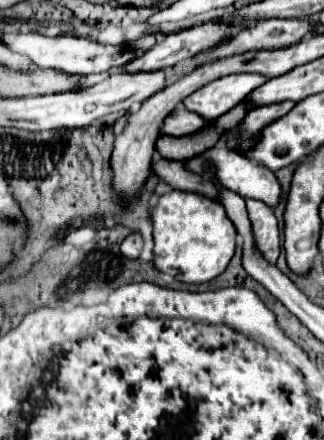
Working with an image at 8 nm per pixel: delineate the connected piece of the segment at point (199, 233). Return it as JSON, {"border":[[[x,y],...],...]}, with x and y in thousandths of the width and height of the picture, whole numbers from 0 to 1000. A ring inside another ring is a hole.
{"border":[[[528,432],[491,445],[466,482],[466,509],[478,545],[478,609],[540,636],[577,645],[645,641],[676,627],[719,586],[731,527],[670,455],[633,450],[608,436]]]}

